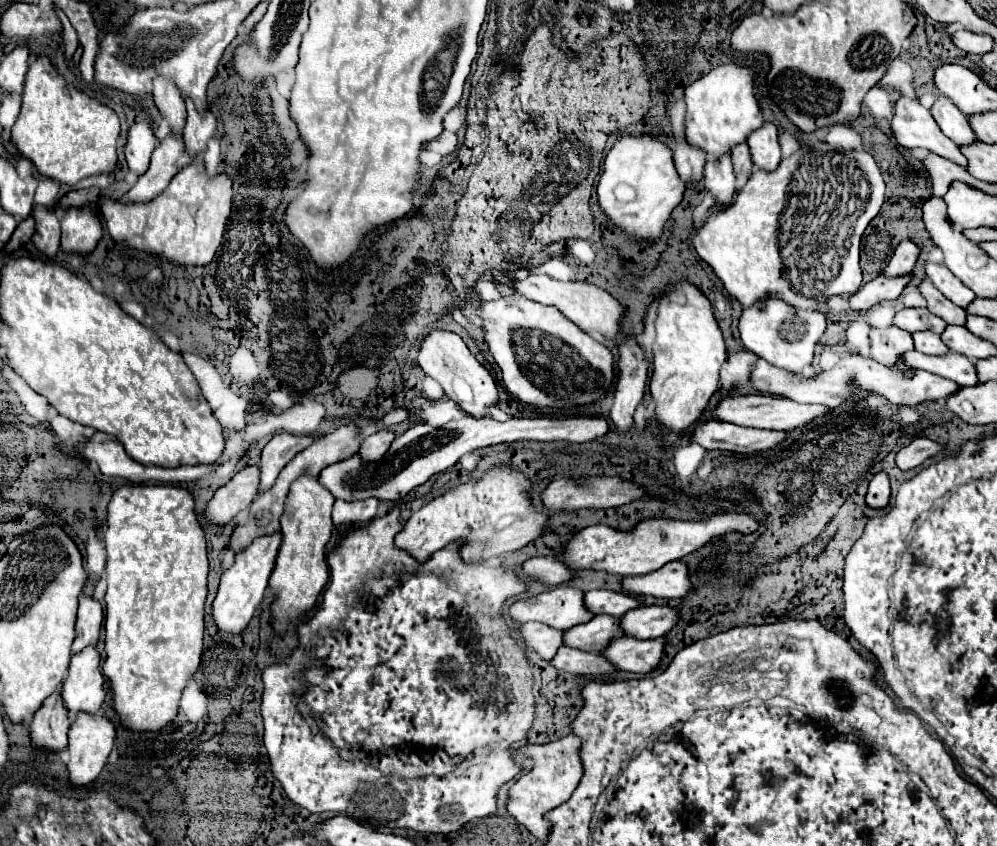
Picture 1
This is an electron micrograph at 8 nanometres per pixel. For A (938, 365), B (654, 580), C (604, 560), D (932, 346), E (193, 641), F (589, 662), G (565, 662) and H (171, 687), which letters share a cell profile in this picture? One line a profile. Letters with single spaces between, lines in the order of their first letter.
A
B
C
D
E H
F G

